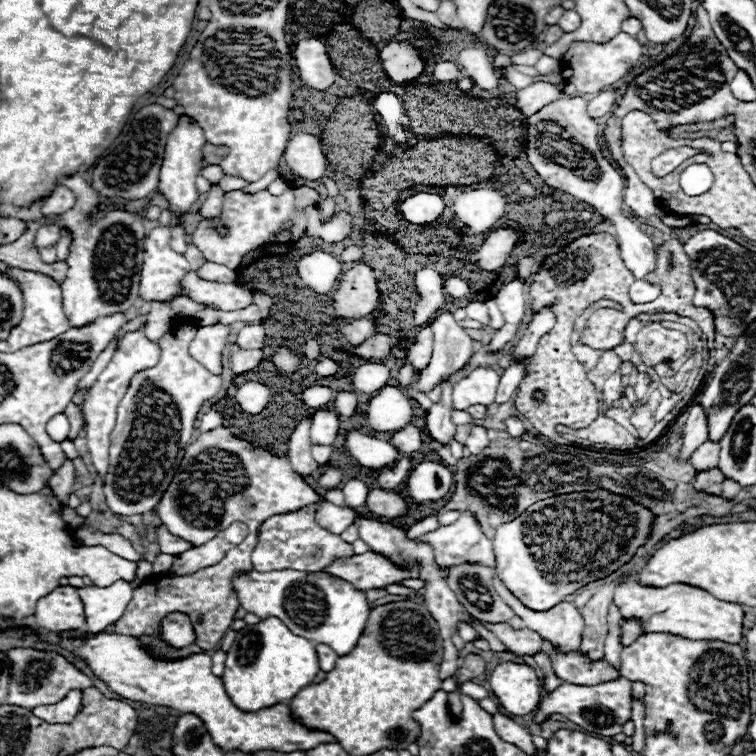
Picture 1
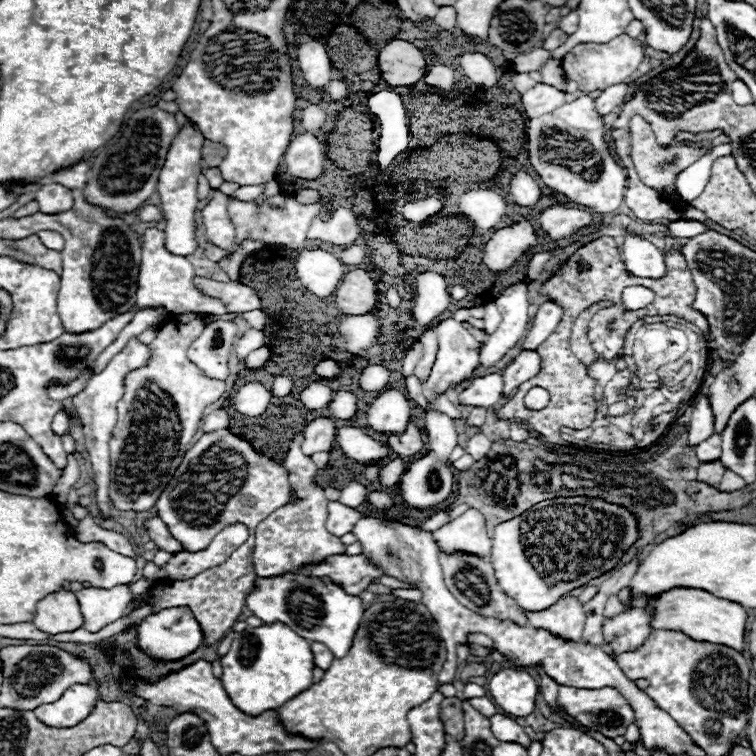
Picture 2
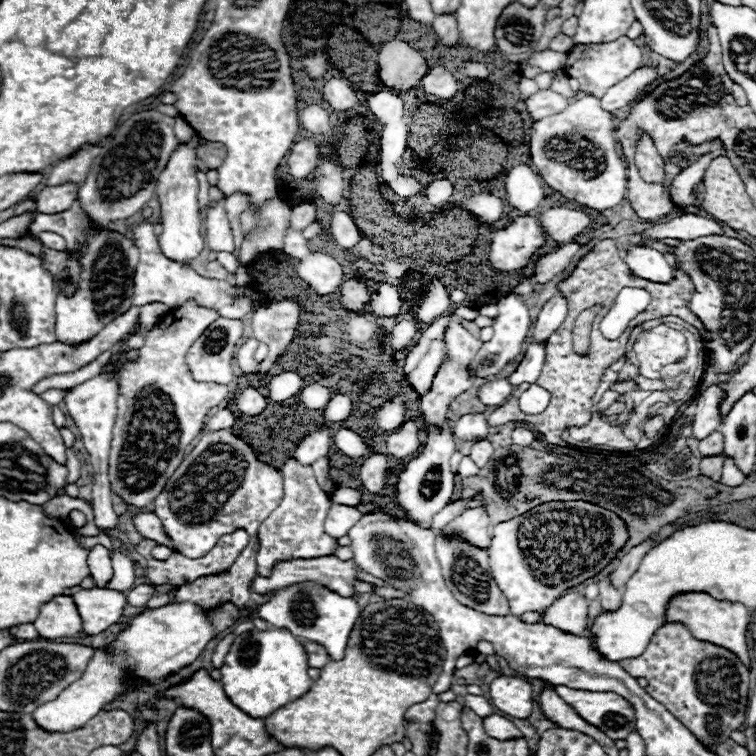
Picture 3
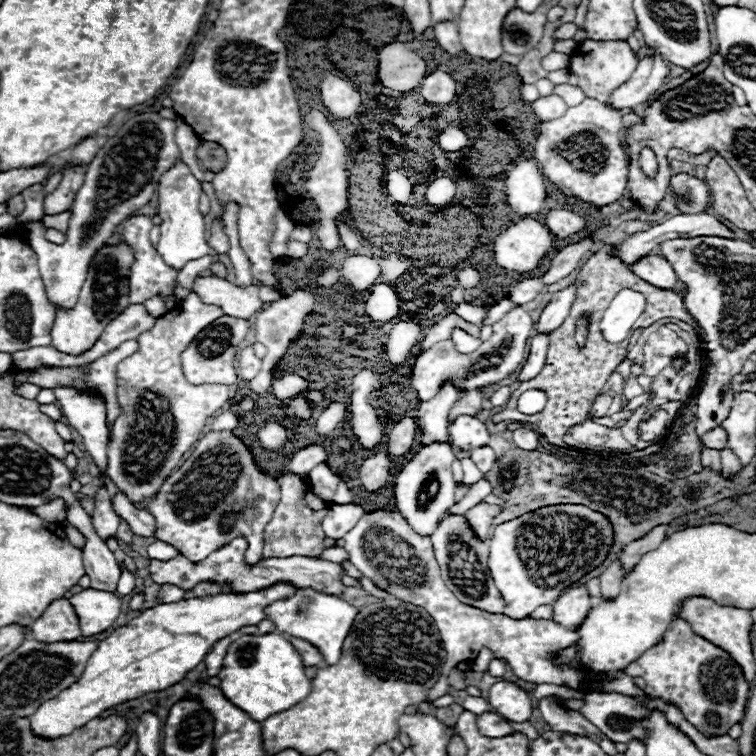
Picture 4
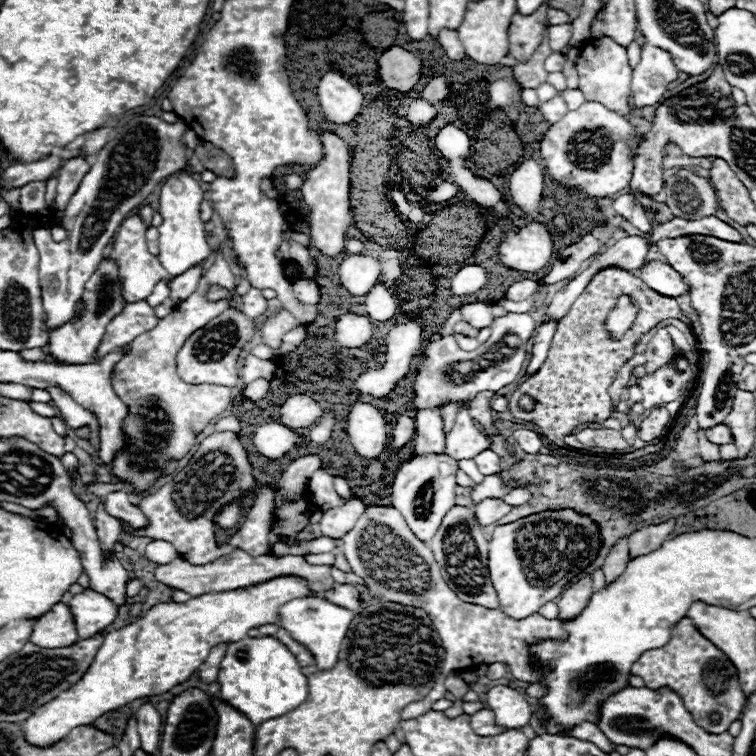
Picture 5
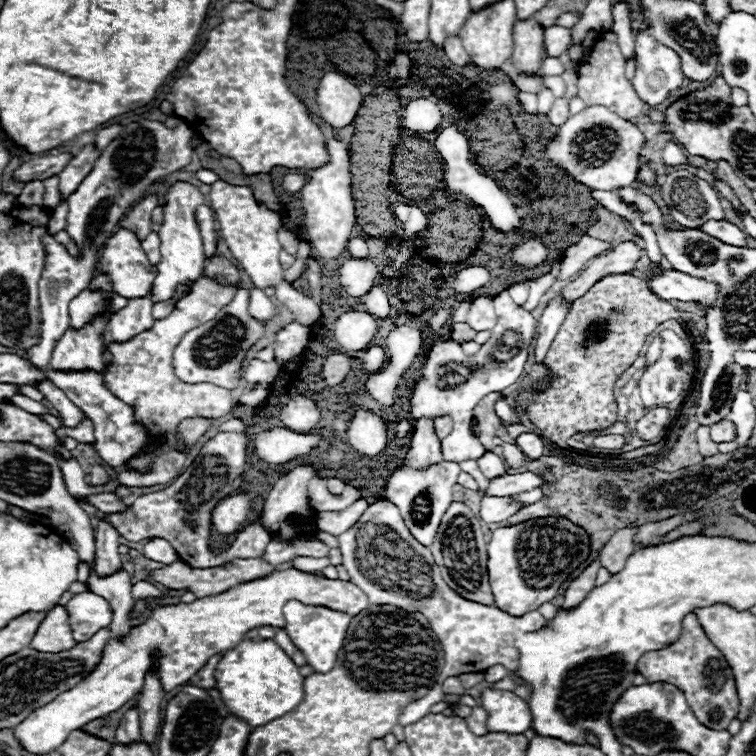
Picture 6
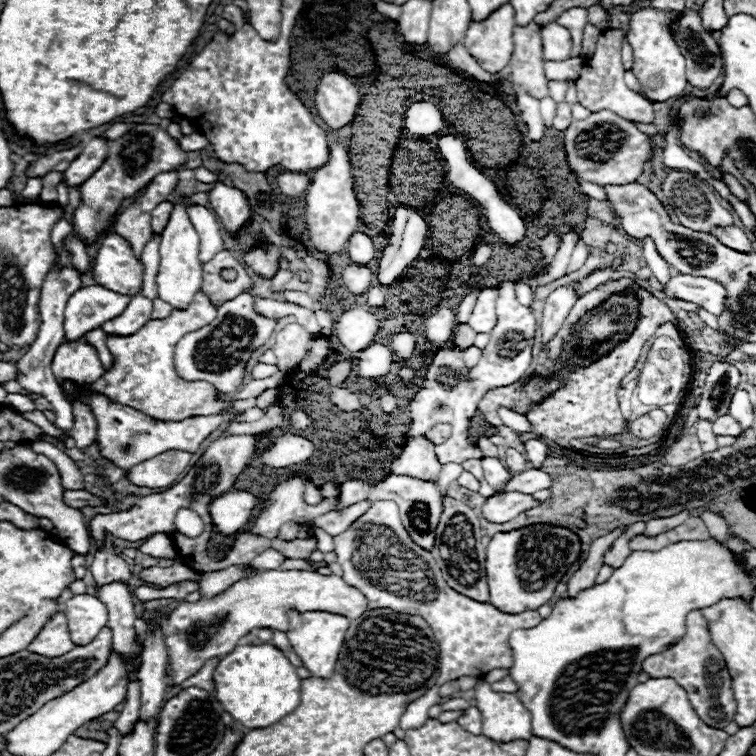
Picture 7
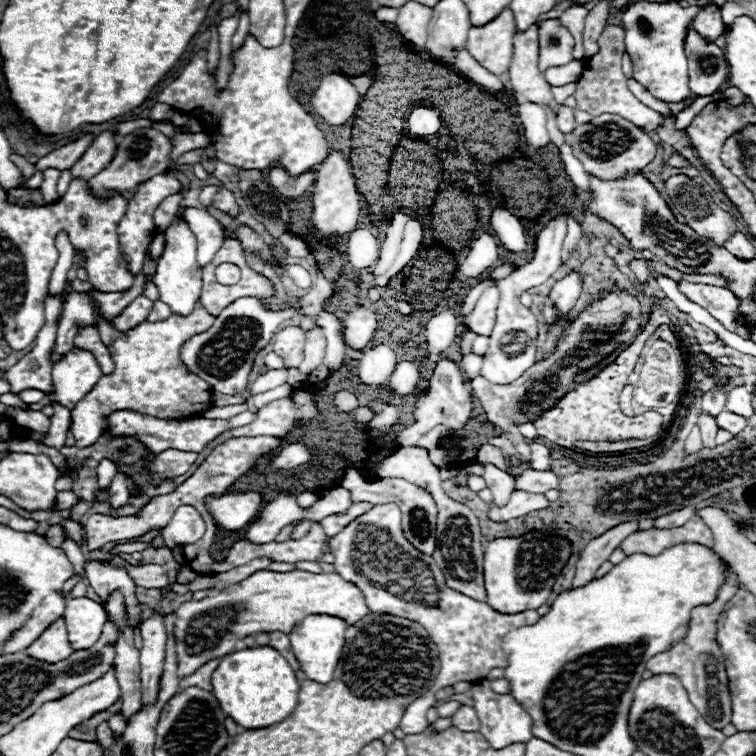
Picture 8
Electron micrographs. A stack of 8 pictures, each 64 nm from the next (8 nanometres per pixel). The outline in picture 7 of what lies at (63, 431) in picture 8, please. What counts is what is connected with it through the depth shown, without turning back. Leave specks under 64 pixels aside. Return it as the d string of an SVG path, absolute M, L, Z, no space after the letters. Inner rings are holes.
M54 260L54 266L50 268L50 272L46 274L44 282L42 282L42 292L40 292L40 316L42 316L42 326L40 326L40 332L38 332L38 338L36 342L30 346L30 350L24 354L24 358L18 360L18 366L20 366L20 384L40 396L44 396L52 406L54 406L54 414L56 420L54 422L55 427L68 432L72 429L74 424L74 414L72 414L72 402L66 400L66 396L62 394L52 370L50 370L50 364L52 364L52 356L56 354L56 348L60 346L62 338L64 338L64 308L66 308L66 302L68 298L82 288L82 274L74 268L74 266L60 266L58 260Z

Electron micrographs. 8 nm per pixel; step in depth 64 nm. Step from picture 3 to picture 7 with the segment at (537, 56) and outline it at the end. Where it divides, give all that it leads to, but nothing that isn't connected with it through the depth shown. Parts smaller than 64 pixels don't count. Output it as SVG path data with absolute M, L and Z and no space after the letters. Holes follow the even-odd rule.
M564 60L564 62L544 62L544 72L548 80L568 80L578 76L578 64L574 60Z

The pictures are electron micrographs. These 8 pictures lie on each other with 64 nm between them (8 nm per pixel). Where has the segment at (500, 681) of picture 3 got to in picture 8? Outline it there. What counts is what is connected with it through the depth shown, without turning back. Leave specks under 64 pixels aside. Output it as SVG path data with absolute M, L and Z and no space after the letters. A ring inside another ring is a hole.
M476 680L472 686L472 698L474 698L474 708L480 718L480 734L490 742L494 748L510 746L514 742L528 742L532 738L532 720L530 714L510 696L510 694L496 694L490 688L490 682Z

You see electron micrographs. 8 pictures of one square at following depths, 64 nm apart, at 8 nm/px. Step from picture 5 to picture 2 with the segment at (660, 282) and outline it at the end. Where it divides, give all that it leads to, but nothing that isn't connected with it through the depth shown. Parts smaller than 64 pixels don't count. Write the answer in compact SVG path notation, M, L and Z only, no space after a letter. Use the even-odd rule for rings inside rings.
M626 234L622 244L622 260L638 278L660 278L666 274L662 252L644 236Z

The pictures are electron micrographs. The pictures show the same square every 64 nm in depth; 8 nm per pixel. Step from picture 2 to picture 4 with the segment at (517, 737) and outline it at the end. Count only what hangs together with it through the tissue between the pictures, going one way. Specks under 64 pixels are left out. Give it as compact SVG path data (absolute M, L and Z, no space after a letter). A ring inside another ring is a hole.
M486 712L486 714L478 716L476 722L478 722L478 730L484 736L490 736L490 738L502 738L506 734L514 734L516 732L510 726L510 722L504 720L504 718L500 718L496 712Z

